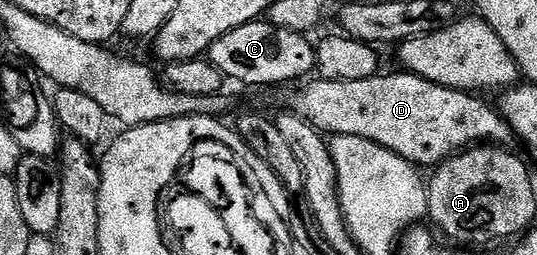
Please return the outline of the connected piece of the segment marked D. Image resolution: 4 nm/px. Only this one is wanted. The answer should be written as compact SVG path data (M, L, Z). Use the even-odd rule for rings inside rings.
M396 69L390 75L378 73L367 77L363 81L331 81L320 77L314 78L310 87L301 91L297 99L295 110L302 115L307 122L320 131L326 137L334 135L354 135L363 137L372 143L378 143L386 147L391 153L403 157L408 163L418 168L436 168L438 165L450 159L474 145L505 145L508 139L514 138L514 133L509 128L509 122L501 116L500 110L488 103L488 98L468 91L456 91L450 87L444 87L438 83L427 81L418 75L412 75L410 71Z

